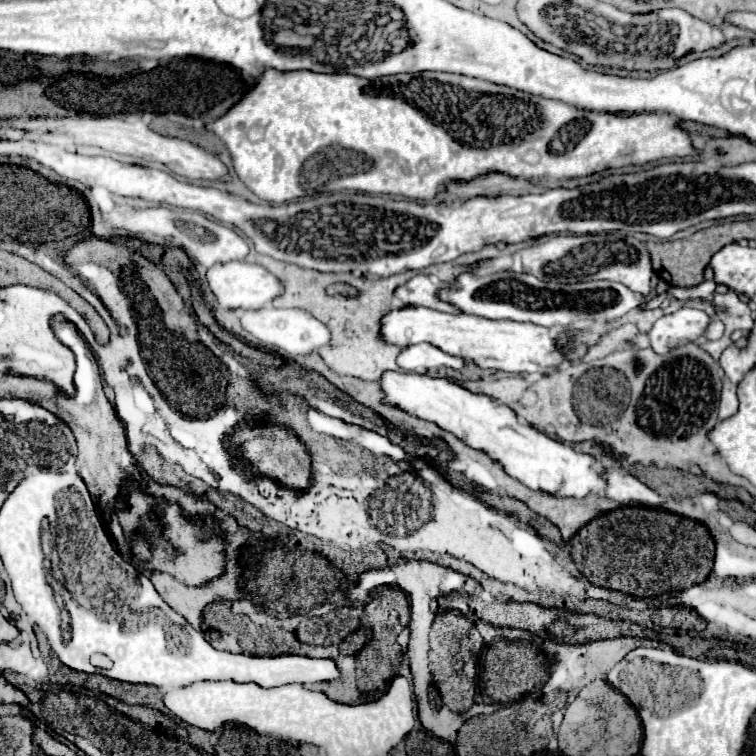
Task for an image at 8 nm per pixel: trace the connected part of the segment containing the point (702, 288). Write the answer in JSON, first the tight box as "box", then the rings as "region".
{"box":[668,281,716,303],"region":[[[702,281],[698,285],[690,287],[676,287],[668,285],[668,297],[674,297],[678,301],[702,301],[702,303],[712,303],[714,301],[714,291],[716,283],[714,281]]]}

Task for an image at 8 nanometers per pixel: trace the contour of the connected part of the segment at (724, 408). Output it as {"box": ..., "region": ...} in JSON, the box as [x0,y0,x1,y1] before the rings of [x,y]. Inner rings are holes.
{"box":[718,377,738,419],"region":[[[726,377],[722,379],[722,393],[720,393],[720,405],[718,405],[718,415],[720,419],[728,419],[730,415],[734,415],[734,411],[738,409],[738,397],[736,397],[736,385],[730,383]]]}

